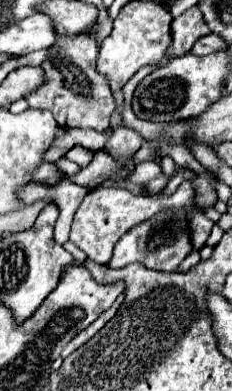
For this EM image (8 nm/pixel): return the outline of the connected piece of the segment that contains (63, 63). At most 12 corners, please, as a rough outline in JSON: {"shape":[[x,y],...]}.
{"shape":[[61,35],[25,95],[59,127],[105,131],[113,93],[95,71],[99,45]]}

